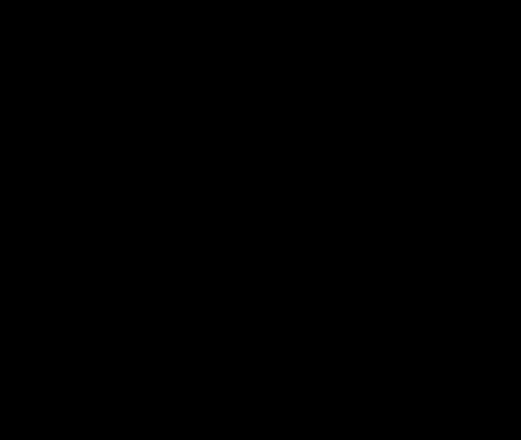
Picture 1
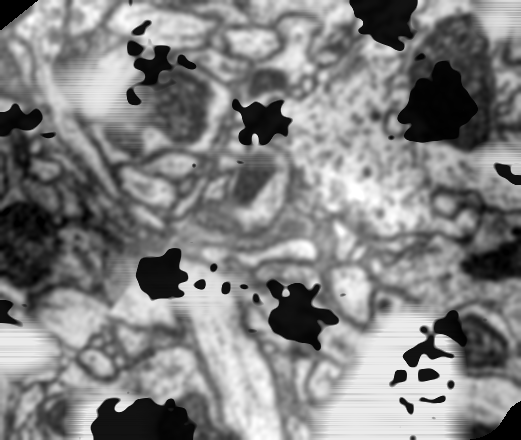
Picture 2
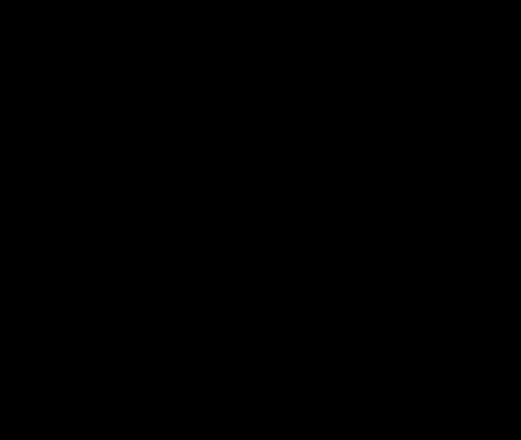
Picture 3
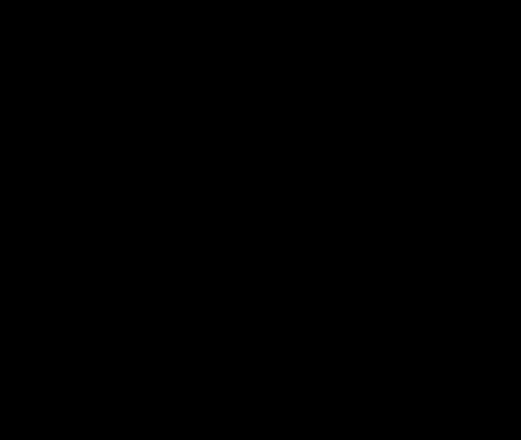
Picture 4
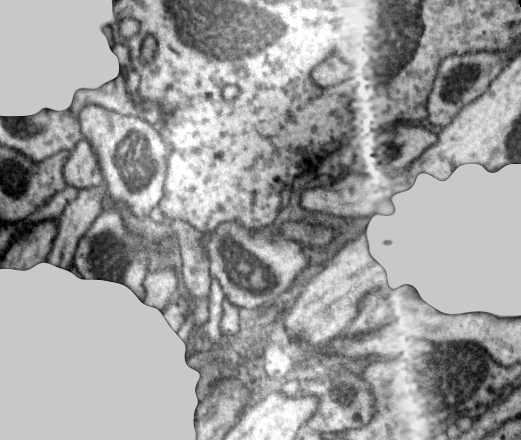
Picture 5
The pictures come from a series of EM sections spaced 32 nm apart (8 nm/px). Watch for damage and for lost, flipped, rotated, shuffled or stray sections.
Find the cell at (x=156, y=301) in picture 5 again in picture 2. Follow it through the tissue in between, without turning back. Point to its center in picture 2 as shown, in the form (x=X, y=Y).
(x=173, y=165)

